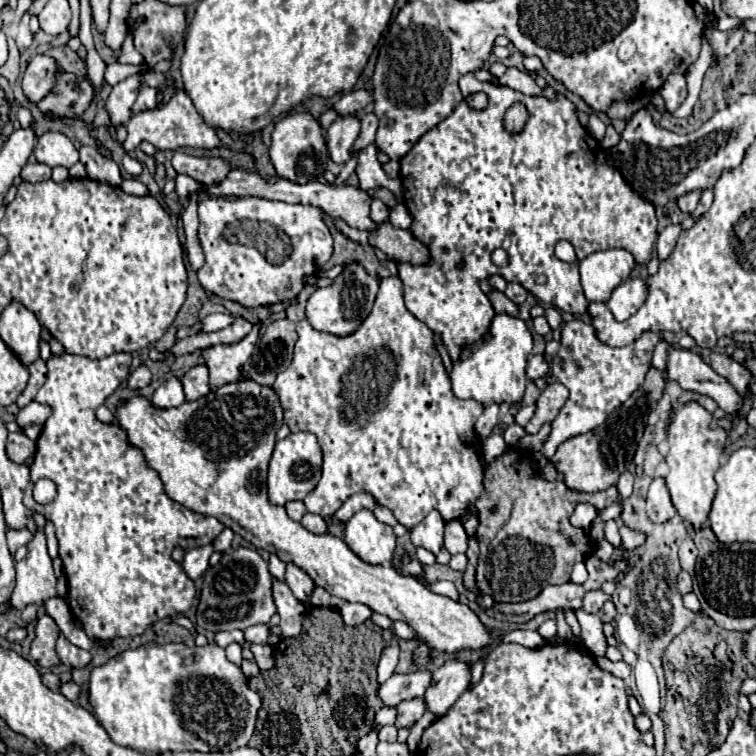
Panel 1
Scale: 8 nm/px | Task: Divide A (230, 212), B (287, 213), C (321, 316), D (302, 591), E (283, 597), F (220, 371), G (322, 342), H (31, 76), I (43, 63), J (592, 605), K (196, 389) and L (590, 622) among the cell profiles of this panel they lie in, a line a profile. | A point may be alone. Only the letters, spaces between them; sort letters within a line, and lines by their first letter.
A B
C
D
E
F
G
H I
J
K
L

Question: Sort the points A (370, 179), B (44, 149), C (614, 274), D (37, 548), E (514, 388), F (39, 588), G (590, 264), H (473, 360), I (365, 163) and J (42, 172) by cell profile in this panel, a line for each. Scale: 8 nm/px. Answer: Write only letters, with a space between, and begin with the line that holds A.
A I
B
C G
D F
E H
J

